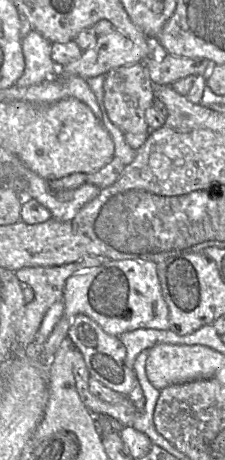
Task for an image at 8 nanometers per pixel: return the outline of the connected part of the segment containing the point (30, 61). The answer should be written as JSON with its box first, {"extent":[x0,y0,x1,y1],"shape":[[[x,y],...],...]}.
{"extent":[17,30,58,86],"shape":[[[31,30],[22,38],[25,68],[17,86],[31,86],[57,76],[58,66],[51,58],[51,43],[40,33]]]}

